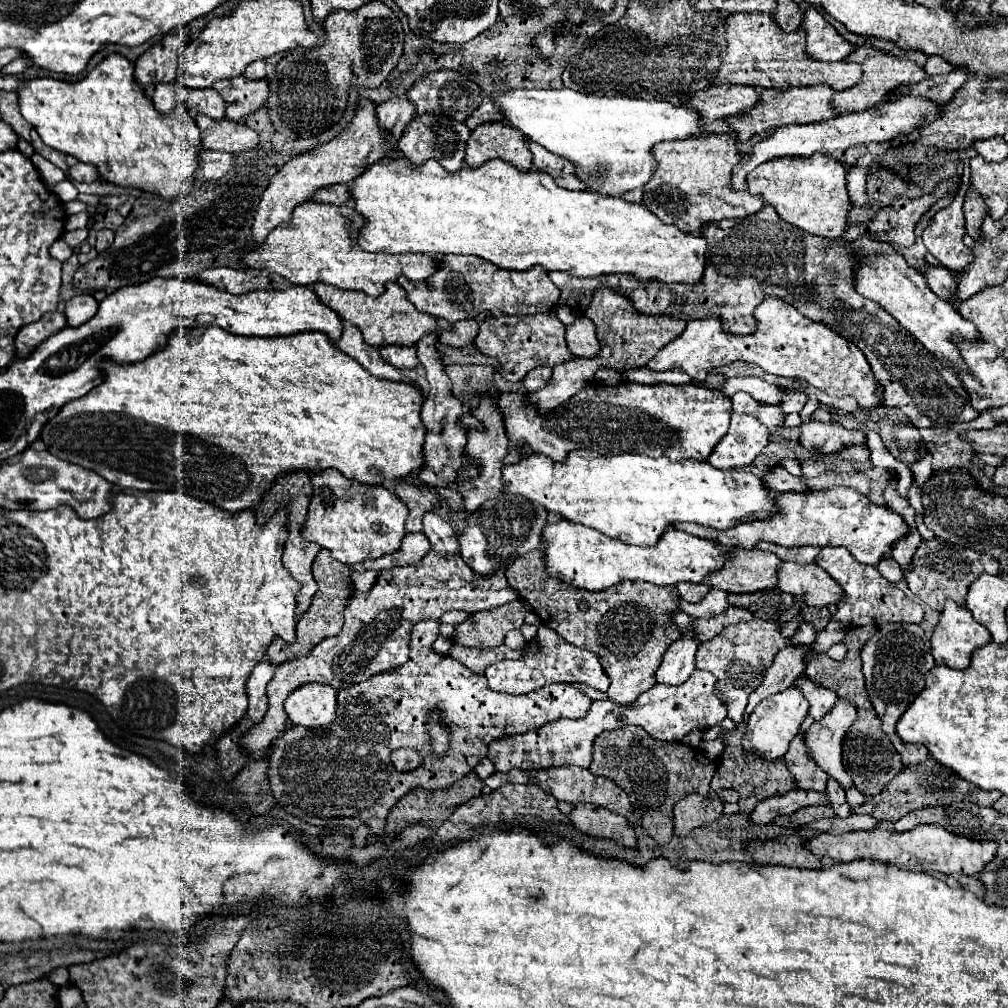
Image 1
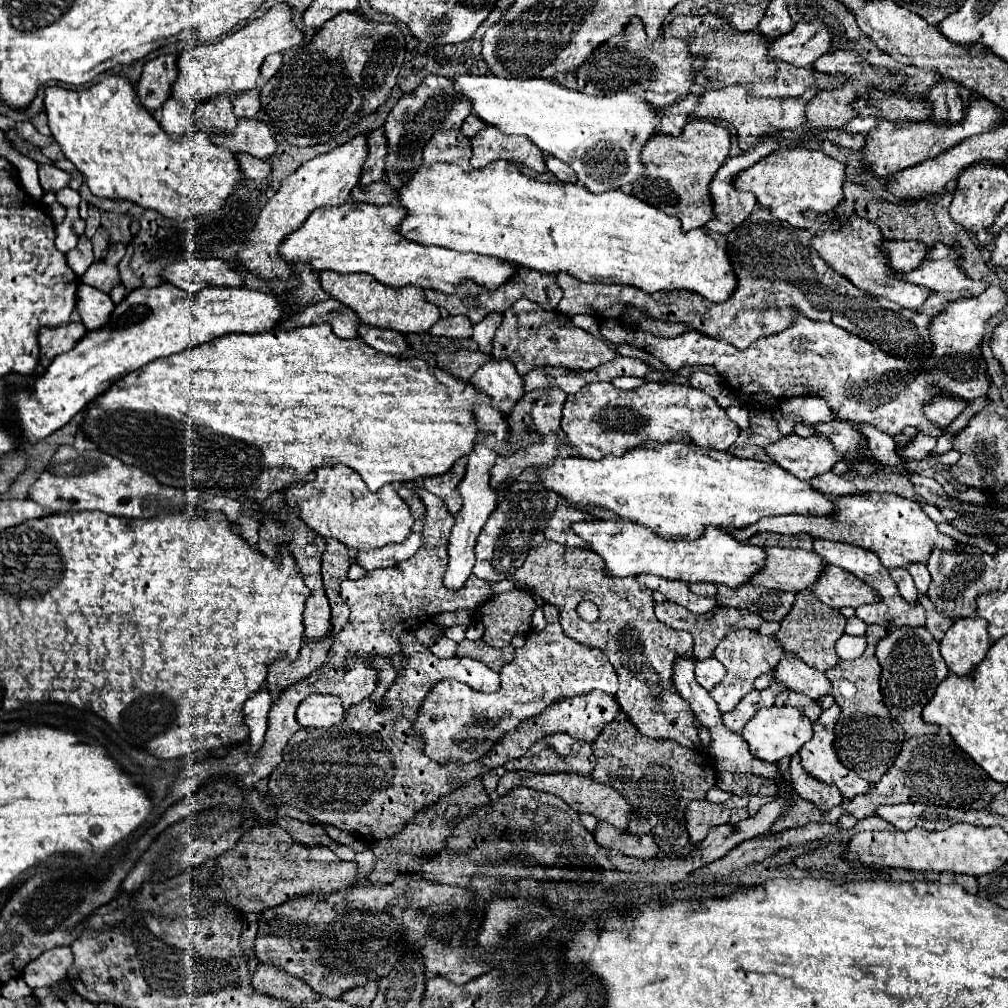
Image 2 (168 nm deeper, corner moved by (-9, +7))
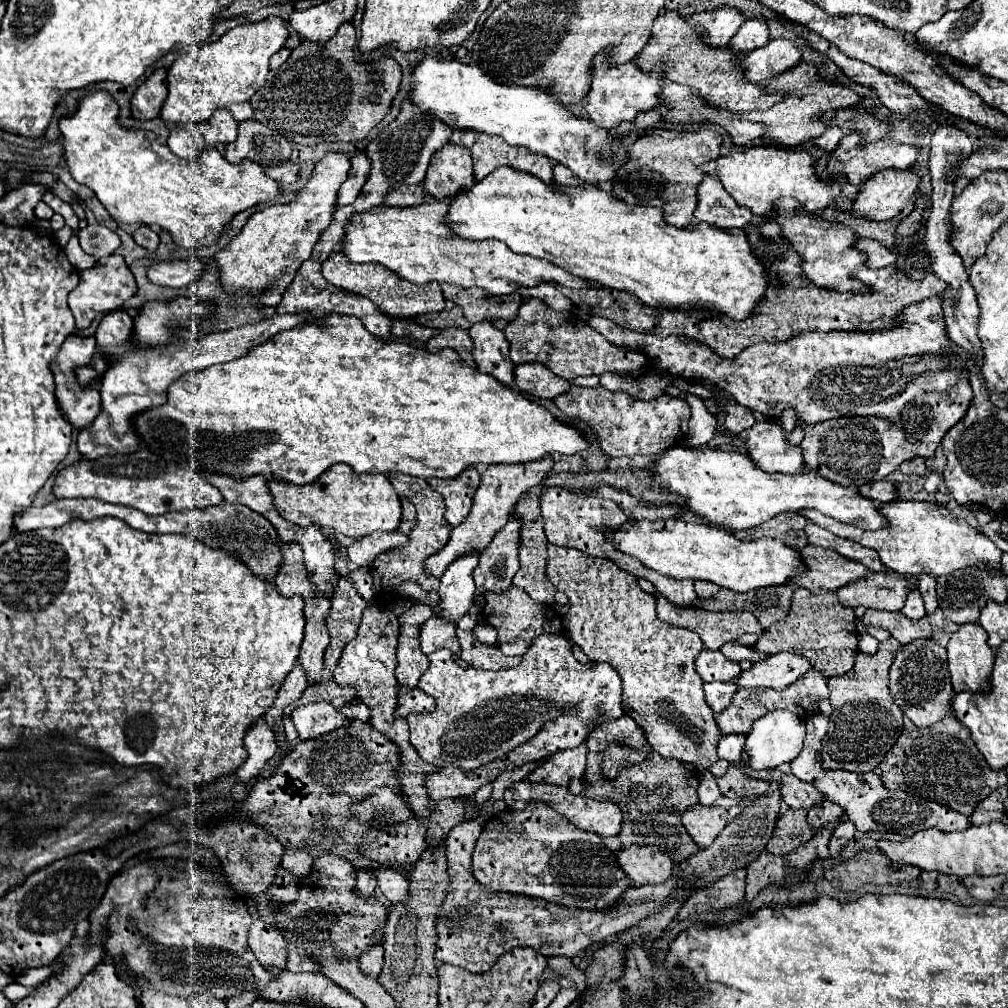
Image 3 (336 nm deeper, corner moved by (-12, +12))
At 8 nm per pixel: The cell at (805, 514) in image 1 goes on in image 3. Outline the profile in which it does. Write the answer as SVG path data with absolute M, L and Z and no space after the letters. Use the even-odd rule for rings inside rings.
M892 500L886 504L878 504L878 512L886 518L888 526L880 530L860 530L854 526L846 526L830 516L822 516L820 512L814 510L802 510L800 514L826 528L828 532L854 540L866 548L872 548L878 552L880 560L886 564L886 568L898 572L898 574L908 574L908 576L918 576L920 572L928 572L934 576L946 576L958 568L966 566L978 566L978 568L992 568L992 572L1000 570L1000 556L1002 550L984 534L980 534L974 526L970 526L962 518L950 516L950 512L936 504L936 502L920 502L920 500Z

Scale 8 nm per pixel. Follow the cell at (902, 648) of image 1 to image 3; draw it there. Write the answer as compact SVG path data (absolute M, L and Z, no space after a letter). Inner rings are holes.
M918 638L900 646L900 650L894 654L894 662L890 668L888 688L898 708L916 726L934 726L950 712L950 696L954 694L950 684L946 650L932 638Z

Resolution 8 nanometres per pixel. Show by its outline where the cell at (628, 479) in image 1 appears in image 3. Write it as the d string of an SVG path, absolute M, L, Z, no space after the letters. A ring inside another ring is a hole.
M676 444L650 464L650 488L652 492L676 494L682 508L708 520L708 524L734 530L754 528L776 514L798 512L804 508L816 508L822 514L864 530L878 530L886 526L886 520L878 516L878 508L872 500L858 494L854 488L838 486L816 472L798 476L770 474L754 464L754 460L736 450L698 450L686 444Z

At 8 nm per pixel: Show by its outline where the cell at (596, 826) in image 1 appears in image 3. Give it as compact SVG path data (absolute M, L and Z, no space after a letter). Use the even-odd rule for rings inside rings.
M632 844L628 848L620 848L616 856L636 888L644 884L662 884L672 874L672 860L656 846Z

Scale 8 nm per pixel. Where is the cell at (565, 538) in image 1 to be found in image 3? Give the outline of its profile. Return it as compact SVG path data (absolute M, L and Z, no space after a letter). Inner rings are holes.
M676 518L654 522L628 520L620 528L606 530L604 534L614 546L620 546L624 554L638 558L646 568L656 570L662 576L676 580L710 580L734 592L748 592L762 586L788 584L790 576L802 574L806 570L800 560L800 554L778 540L762 538L742 542L728 530L710 528L708 524L684 522Z

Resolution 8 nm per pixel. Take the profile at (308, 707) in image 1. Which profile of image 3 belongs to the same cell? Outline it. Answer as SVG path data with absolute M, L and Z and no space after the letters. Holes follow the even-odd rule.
M324 700L298 706L290 714L290 718L298 730L300 740L308 740L308 738L316 738L326 732L332 732L344 726L344 722L348 720L342 712L338 712L330 702L324 702Z

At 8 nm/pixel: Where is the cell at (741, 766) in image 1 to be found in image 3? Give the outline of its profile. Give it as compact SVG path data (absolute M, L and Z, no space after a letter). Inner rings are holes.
M730 766L722 778L716 778L716 782L724 796L736 798L736 800L744 798L744 796L762 796L768 792L768 786L770 786L768 782L746 776L742 770L738 770L734 766Z

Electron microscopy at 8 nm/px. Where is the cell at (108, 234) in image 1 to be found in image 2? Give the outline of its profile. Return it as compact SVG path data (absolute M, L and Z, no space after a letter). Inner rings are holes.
M113 243L105 255L105 259L99 265L91 265L81 277L79 281L85 285L91 285L95 289L101 289L103 293L111 293L113 287L121 285L121 277L119 277L119 261L125 255L125 245L123 243Z

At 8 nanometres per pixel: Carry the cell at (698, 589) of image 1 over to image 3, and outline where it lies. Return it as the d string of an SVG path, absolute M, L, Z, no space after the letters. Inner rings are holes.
M694 582L694 586L696 586L698 598L710 598L720 590L716 584L710 584L710 582Z

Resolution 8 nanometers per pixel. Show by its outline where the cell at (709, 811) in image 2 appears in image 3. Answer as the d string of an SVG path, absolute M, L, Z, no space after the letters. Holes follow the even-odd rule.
M694 804L682 814L682 824L686 826L688 834L700 848L710 846L726 822L728 822L728 810L718 806Z

